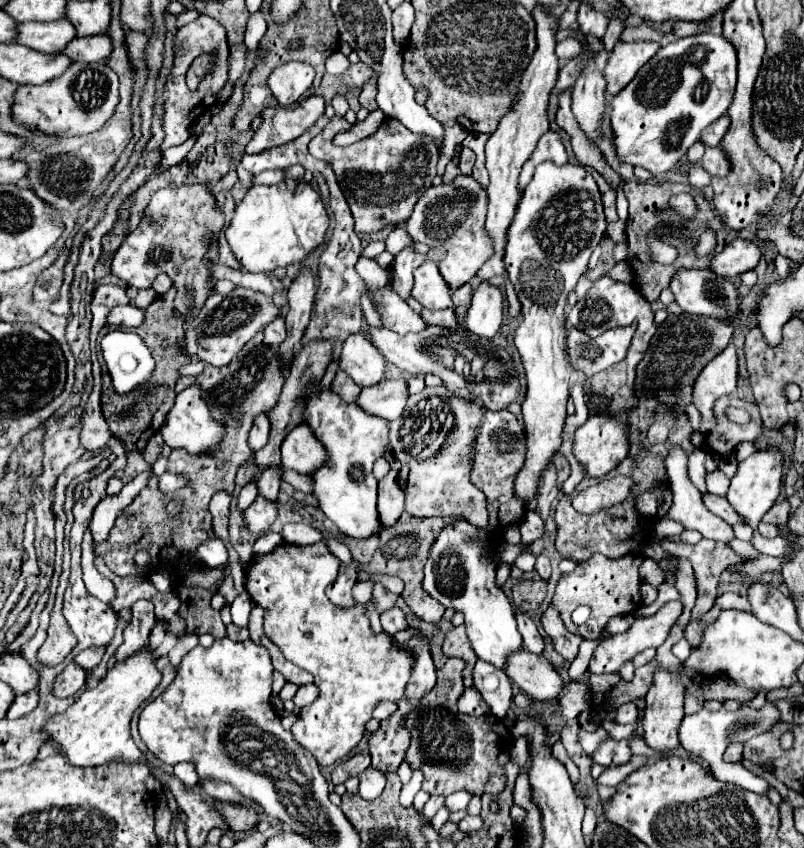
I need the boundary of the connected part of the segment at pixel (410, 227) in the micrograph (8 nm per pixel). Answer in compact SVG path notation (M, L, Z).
M460 174L450 184L442 182L438 186L430 186L420 196L410 218L406 220L406 232L416 242L446 248L446 258L440 260L438 268L452 290L466 284L494 252L494 242L484 228L486 204L488 204L486 188L478 184L474 176Z

